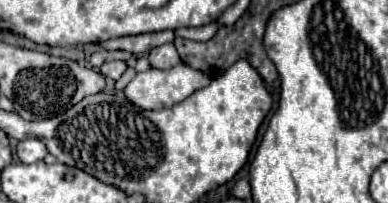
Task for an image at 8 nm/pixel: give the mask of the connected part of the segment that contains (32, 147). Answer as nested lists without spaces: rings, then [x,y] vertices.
[[[28,138],[28,140],[18,142],[16,154],[18,154],[20,162],[32,164],[32,162],[44,160],[44,156],[46,156],[48,152],[46,152],[46,146],[42,144],[42,140],[38,140],[38,138]]]

